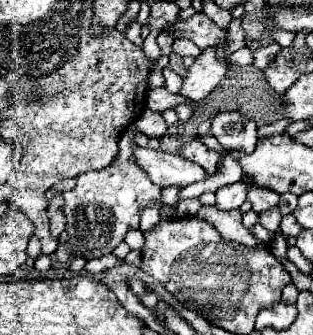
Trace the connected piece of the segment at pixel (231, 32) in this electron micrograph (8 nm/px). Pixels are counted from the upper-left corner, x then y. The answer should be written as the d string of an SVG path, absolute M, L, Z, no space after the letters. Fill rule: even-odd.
M234 19L228 29L226 29L226 35L230 39L230 47L224 47L224 55L226 55L226 61L230 61L230 55L242 47L246 47L246 33L240 25L240 19Z

